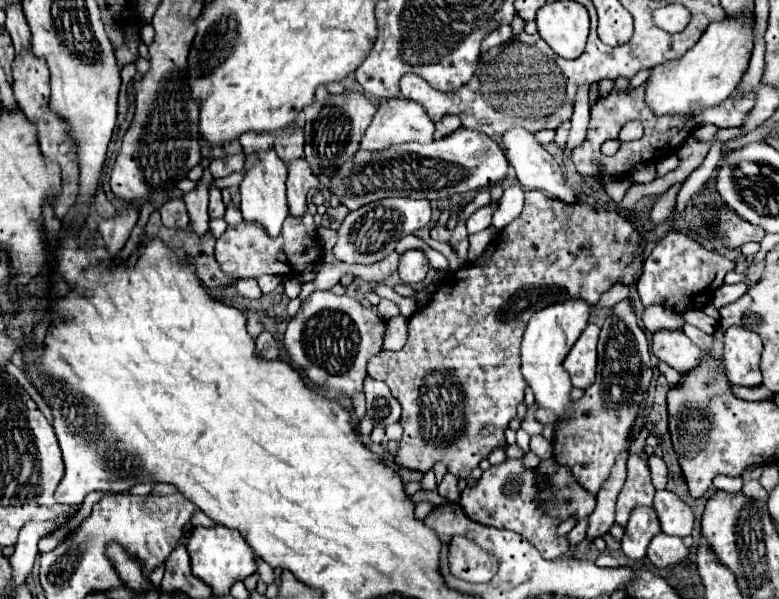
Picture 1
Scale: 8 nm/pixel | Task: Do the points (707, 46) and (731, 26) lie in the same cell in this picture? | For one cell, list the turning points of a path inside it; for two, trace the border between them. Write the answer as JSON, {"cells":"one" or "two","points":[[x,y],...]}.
{"cells":"one","points":[[719,50]]}

